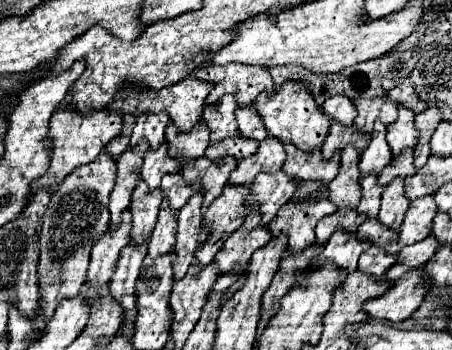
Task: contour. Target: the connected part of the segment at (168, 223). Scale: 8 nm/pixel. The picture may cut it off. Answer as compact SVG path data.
M163 200L161 204L161 212L159 212L159 220L153 228L153 234L149 238L149 252L143 260L143 266L153 264L153 260L161 254L173 252L173 236L177 230L177 212L171 210L169 200Z

